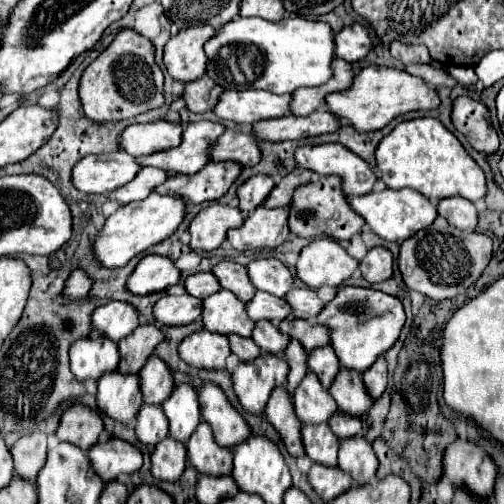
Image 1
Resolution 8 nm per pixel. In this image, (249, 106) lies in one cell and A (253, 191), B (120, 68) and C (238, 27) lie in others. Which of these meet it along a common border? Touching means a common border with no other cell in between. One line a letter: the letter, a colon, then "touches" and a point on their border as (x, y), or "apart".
A: apart
B: apart
C: touches (262, 89)

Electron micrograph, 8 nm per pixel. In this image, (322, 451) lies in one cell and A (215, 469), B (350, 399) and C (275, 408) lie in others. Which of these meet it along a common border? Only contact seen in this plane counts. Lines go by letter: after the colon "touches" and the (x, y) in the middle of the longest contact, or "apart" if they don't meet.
A: apart
B: apart
C: touches (300, 440)

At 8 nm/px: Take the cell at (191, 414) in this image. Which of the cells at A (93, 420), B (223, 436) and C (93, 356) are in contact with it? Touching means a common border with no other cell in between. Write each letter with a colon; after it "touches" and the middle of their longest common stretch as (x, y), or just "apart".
A: apart
B: touches (199, 404)
C: apart

